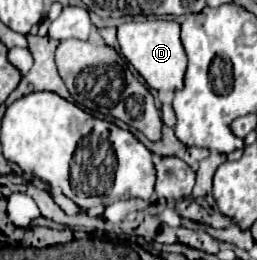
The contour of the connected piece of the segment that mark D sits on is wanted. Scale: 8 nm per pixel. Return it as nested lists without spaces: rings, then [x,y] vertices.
[[[146,20],[126,22],[118,26],[118,44],[124,58],[138,70],[146,84],[154,90],[178,90],[182,88],[186,72],[186,54],[180,39],[181,27],[176,20]]]

